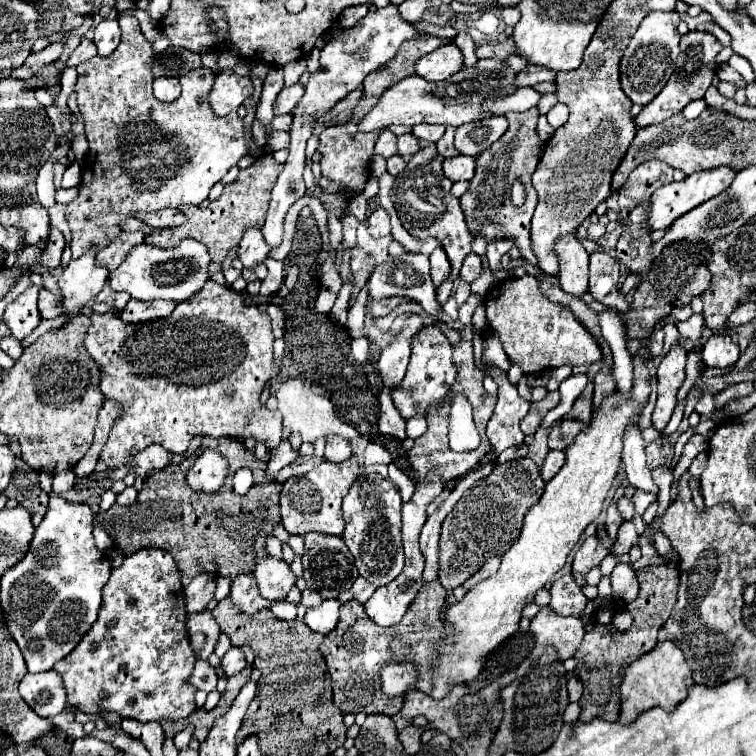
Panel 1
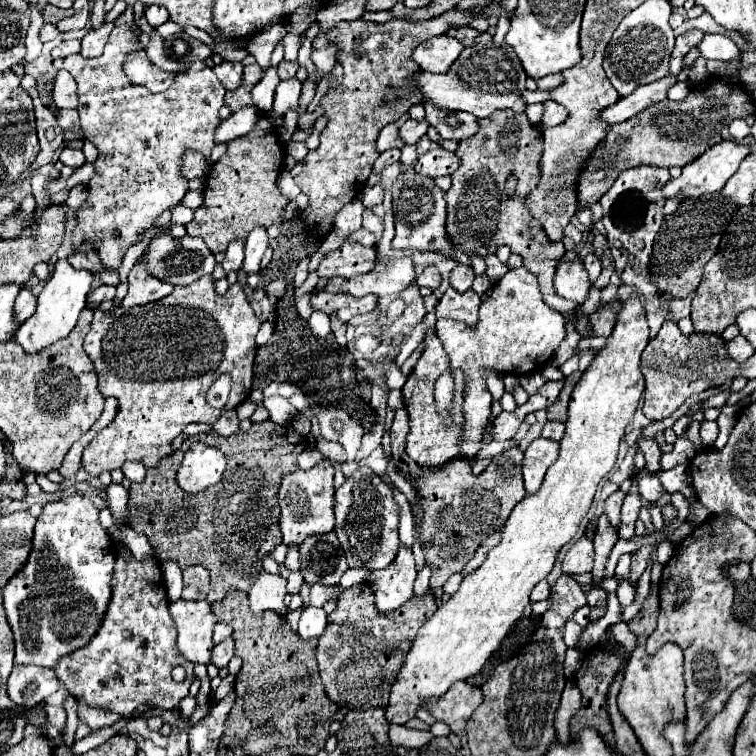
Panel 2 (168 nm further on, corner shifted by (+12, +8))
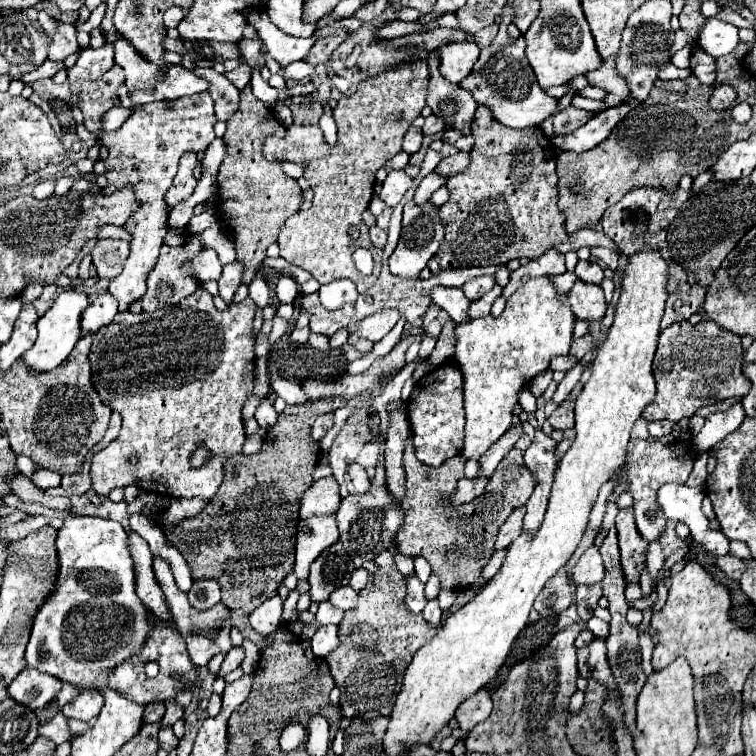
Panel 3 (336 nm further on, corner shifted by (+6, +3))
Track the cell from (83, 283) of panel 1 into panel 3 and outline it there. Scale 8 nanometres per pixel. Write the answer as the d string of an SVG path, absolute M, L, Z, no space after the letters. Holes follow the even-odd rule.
M78 289L62 291L56 297L52 309L48 309L46 315L38 319L38 339L36 339L36 343L22 355L22 361L26 363L26 367L30 371L46 373L46 371L56 369L58 365L62 365L68 359L70 351L78 343L78 337L80 337L78 323L80 323L80 315L86 307L88 307L88 295L84 291L78 291Z

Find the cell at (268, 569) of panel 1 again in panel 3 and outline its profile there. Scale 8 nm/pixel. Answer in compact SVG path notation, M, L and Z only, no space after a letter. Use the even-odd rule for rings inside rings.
M280 597L268 599L266 603L262 603L262 607L258 607L252 615L250 615L250 625L254 631L258 631L260 635L270 635L278 629L280 615L282 615L282 605L284 601Z

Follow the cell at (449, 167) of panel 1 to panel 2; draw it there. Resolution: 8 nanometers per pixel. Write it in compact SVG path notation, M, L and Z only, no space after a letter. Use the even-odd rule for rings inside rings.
M444 148L430 150L424 156L420 156L416 162L416 170L430 178L452 174L458 166L460 166L460 158L454 152L448 152Z

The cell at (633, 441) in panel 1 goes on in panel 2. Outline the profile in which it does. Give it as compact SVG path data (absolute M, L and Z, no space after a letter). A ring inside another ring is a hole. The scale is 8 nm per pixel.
M638 470L638 472L634 474L634 480L638 482L638 488L640 488L642 498L646 498L648 502L660 500L660 494L662 494L664 488L662 488L660 480L658 480L654 474L650 474L648 470Z

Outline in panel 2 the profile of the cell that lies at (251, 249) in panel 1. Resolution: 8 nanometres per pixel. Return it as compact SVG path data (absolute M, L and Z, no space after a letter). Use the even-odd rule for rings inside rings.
M234 238L230 244L228 244L228 250L226 250L226 258L222 262L224 270L230 272L230 270L240 270L244 262L244 240L242 238Z

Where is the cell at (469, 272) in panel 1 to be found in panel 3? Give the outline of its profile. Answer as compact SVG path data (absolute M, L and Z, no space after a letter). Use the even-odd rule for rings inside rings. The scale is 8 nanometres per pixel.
M478 277L478 279L472 279L470 283L466 283L466 287L462 287L462 291L470 301L476 301L484 293L488 293L494 285L496 285L494 277Z

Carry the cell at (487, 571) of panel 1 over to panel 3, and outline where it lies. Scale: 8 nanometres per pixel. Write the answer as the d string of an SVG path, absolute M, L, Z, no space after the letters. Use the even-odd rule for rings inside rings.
M520 507L520 509L516 509L508 515L504 525L500 527L500 533L498 533L498 539L496 539L496 549L510 547L510 543L520 535L524 513L526 513L526 507Z

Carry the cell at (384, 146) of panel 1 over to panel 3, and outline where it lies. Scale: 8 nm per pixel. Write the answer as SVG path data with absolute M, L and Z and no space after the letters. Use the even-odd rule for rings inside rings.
M412 125L412 127L408 129L406 137L404 137L404 151L410 153L410 155L416 153L416 151L422 147L422 139L424 139L424 135L422 135L422 127Z

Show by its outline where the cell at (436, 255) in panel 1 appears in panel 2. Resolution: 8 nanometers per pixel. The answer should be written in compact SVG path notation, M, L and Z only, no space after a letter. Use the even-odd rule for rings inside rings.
M428 266L418 278L416 278L418 286L428 286L432 290L436 290L440 286L440 272L436 270L436 266Z

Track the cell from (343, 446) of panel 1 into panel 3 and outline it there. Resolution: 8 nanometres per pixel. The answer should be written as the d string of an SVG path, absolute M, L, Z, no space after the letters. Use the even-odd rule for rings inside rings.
M352 463L352 465L348 467L348 473L350 473L350 479L352 479L352 483L354 483L354 493L356 493L356 495L364 495L364 493L368 491L368 487L370 487L370 479L368 479L368 475L366 475L366 469L362 469L360 465Z

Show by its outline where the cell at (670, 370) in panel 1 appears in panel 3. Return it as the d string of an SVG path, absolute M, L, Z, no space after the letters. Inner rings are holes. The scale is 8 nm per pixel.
M704 319L698 325L690 325L690 321L676 321L670 327L666 327L660 333L660 343L654 359L654 377L656 377L656 399L642 411L642 417L646 421L680 421L684 417L692 417L696 409L704 405L718 403L722 399L730 397L744 397L746 391L750 391L750 381L742 375L742 345L740 337L734 335L732 331L726 331L718 327L714 321Z

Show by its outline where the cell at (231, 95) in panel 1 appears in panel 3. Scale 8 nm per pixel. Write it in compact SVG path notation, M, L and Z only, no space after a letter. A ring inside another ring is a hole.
M240 63L234 71L226 73L226 77L242 91L242 87L246 87L250 83L250 77L252 77L252 67L246 65L246 63Z

